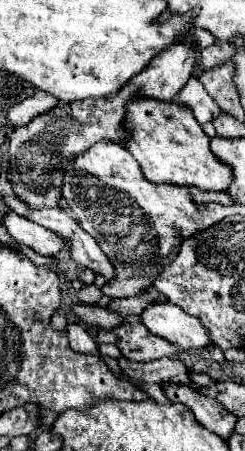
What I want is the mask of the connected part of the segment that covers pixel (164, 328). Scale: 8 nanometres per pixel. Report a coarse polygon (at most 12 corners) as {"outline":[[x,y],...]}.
{"outline":[[171,301],[147,305],[141,321],[183,351],[211,345],[207,329]]}

